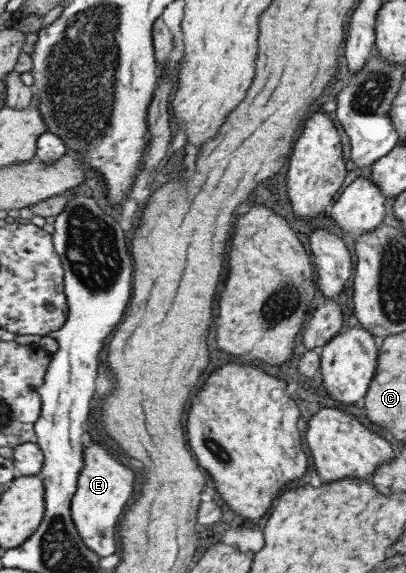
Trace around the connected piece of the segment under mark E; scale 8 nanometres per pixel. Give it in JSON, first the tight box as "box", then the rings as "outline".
{"box":[69,437,134,557],"outline":[[[86,437],[83,447],[83,467],[77,476],[69,513],[82,543],[98,557],[110,556],[116,550],[116,524],[132,494],[134,494],[134,472],[112,460],[100,445]]]}

